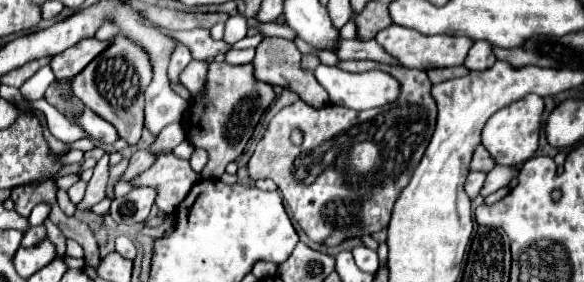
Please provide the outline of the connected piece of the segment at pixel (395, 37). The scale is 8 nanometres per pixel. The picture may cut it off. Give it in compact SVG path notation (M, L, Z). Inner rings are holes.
M389 25L385 29L381 29L375 35L375 41L391 55L395 57L403 67L407 69L435 69L435 67L455 67L455 65L463 65L465 55L469 53L469 47L473 45L473 41L469 37L455 37L455 35L433 35L433 37L425 37L419 31L413 31L409 27L401 27L401 25Z

